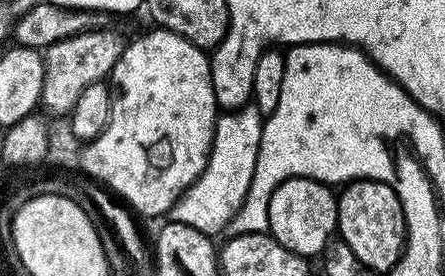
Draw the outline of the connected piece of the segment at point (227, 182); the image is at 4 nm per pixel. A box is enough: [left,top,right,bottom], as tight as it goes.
[168,103,263,237]

